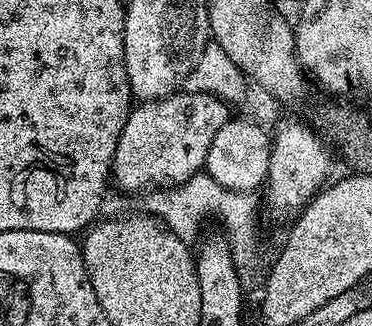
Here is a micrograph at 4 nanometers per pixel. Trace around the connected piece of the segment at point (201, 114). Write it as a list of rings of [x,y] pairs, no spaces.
[[[191,88],[174,93],[169,98],[133,105],[114,152],[111,177],[115,185],[117,182],[124,190],[151,191],[153,188],[179,186],[187,178],[201,173],[214,135],[222,124],[228,122],[228,110],[229,103],[216,94]]]

